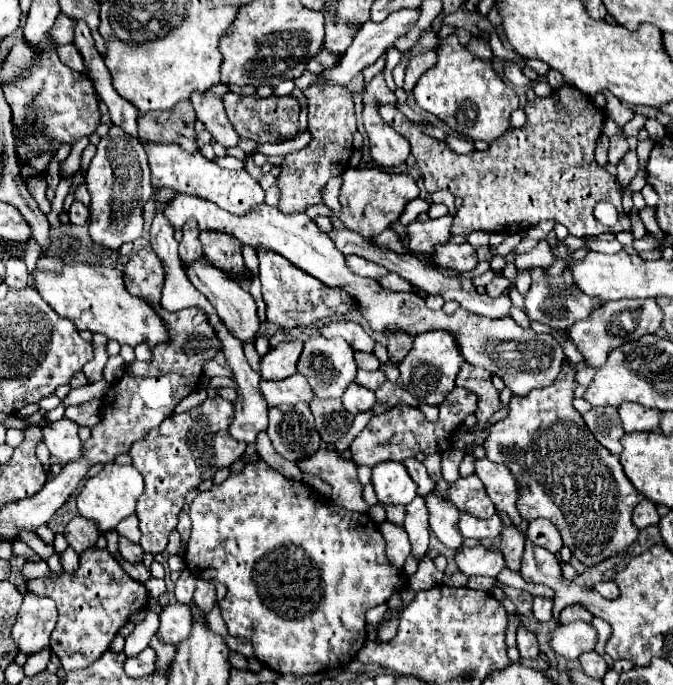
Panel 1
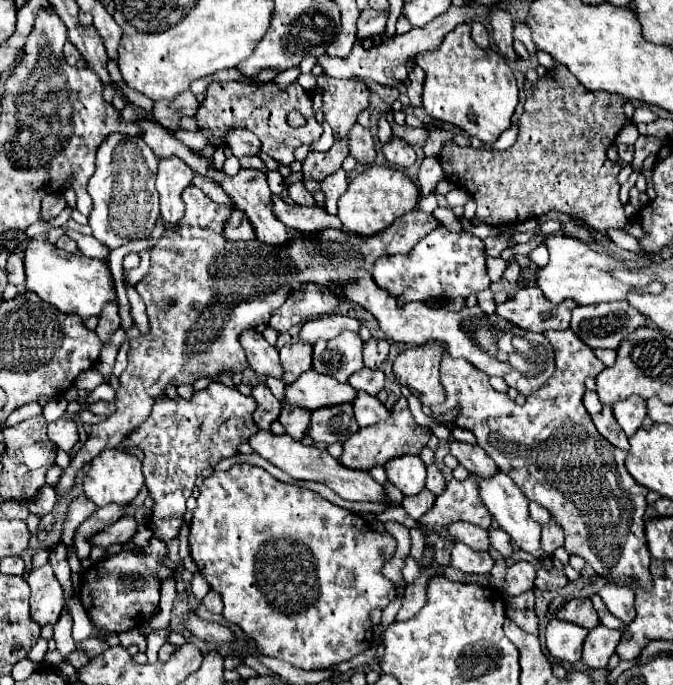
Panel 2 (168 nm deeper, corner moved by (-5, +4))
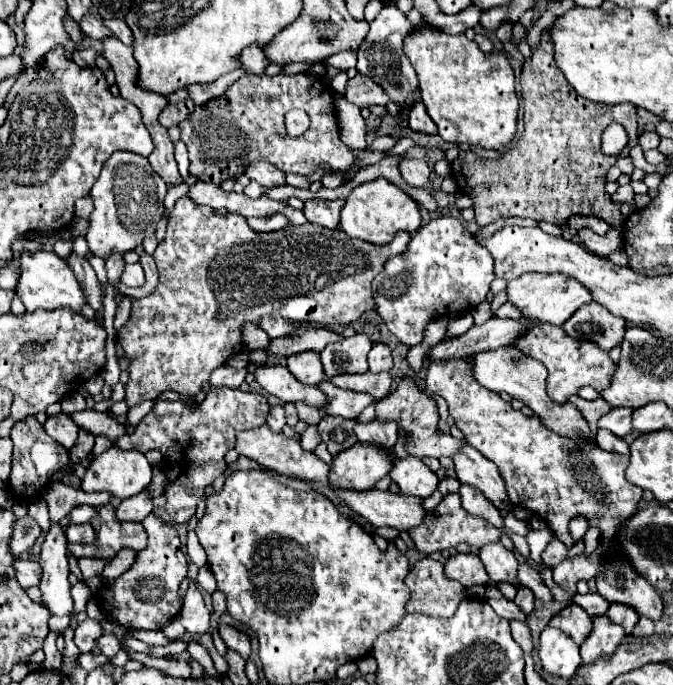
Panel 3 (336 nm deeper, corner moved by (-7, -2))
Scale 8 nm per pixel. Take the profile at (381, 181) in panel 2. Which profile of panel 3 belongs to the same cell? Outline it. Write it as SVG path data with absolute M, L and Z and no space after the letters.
M385 178L363 182L357 188L353 188L341 210L343 232L351 238L359 238L377 246L391 242L391 238L401 230L413 234L419 226L421 226L421 214L417 202Z

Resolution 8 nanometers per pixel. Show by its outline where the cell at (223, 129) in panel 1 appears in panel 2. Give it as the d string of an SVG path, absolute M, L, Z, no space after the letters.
M233 128L233 132L229 132L229 136L225 136L225 142L229 144L231 152L241 158L245 154L257 154L259 148L261 148L261 142L257 140L257 136L249 130L243 130L243 128Z

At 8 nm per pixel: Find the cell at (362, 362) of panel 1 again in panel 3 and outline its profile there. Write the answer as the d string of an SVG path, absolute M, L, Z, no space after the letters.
M373 344L369 352L369 372L385 372L393 366L391 348L387 344Z

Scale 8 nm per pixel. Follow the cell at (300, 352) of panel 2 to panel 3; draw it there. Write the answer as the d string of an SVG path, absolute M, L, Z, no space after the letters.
M319 352L293 354L287 358L287 368L303 384L319 384L325 378Z

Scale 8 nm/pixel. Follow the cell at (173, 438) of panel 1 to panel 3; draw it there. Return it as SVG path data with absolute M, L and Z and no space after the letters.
M211 388L199 408L187 408L185 402L157 402L153 410L137 424L133 434L121 436L115 440L115 444L123 450L137 450L137 452L149 452L149 450L161 450L163 462L167 466L167 482L165 482L165 496L167 504L163 508L155 508L153 514L161 518L167 524L183 524L189 522L189 518L195 514L199 500L203 498L203 492L217 476L221 476L227 470L227 464L223 460L225 452L235 446L235 434L241 430L251 430L265 424L265 418L269 414L267 398L259 392L241 392L239 388Z

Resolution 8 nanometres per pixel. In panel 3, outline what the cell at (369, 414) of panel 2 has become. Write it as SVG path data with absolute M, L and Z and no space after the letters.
M373 420L369 424L355 424L355 436L359 442L377 444L381 448L393 448L397 444L397 424Z

